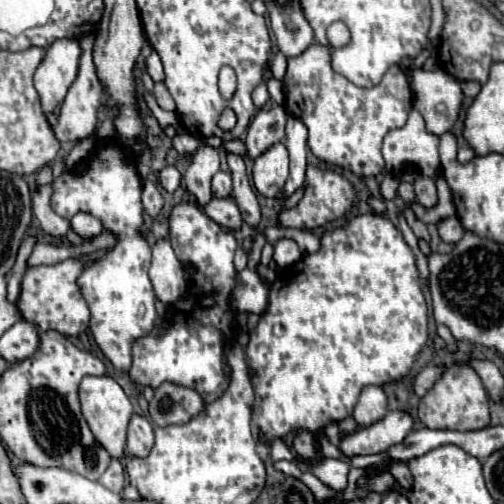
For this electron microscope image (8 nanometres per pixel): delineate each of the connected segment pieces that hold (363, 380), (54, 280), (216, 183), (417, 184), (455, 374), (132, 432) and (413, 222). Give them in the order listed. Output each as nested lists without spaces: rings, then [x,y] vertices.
[[[364,213],[364,215],[350,217],[344,227],[336,227],[334,231],[324,231],[320,235],[320,249],[316,253],[308,253],[300,261],[296,261],[292,267],[278,271],[276,281],[270,285],[268,307],[260,315],[256,329],[250,331],[250,341],[246,345],[246,363],[248,363],[250,381],[254,387],[254,397],[256,397],[254,407],[252,407],[252,425],[254,425],[256,439],[270,447],[274,439],[284,437],[290,431],[306,427],[308,431],[318,433],[328,423],[338,423],[342,419],[352,417],[362,389],[366,385],[386,385],[386,383],[394,383],[402,377],[408,377],[418,359],[418,353],[424,349],[426,341],[428,341],[428,307],[426,307],[426,299],[420,289],[418,269],[416,269],[414,255],[412,255],[408,243],[404,241],[402,233],[392,225],[392,221],[386,219],[384,215]]]
[[[70,257],[66,261],[60,261],[48,267],[42,265],[42,267],[26,269],[24,279],[22,279],[22,291],[16,301],[16,307],[22,319],[32,323],[38,329],[38,333],[44,333],[46,329],[54,329],[66,337],[78,337],[80,333],[84,333],[90,323],[90,309],[76,281],[80,273],[84,271],[84,267],[88,265],[90,263],[82,259]]]
[[[218,171],[212,177],[212,193],[214,193],[214,197],[224,199],[224,197],[230,195],[230,191],[232,191],[232,177],[230,177],[230,173]]]
[[[418,175],[414,181],[414,191],[416,191],[416,199],[420,205],[424,205],[426,209],[432,209],[438,203],[438,195],[436,195],[436,183],[430,177],[422,177]]]
[[[450,367],[442,379],[422,397],[418,405],[420,421],[430,429],[474,431],[490,425],[486,389],[472,367]]]
[[[134,415],[128,425],[126,453],[134,457],[146,457],[154,445],[154,427],[144,415]]]
[[[406,207],[406,209],[404,209],[404,217],[406,217],[406,221],[408,221],[410,229],[414,231],[414,235],[416,235],[418,239],[424,239],[424,241],[430,241],[430,233],[428,233],[426,225],[424,225],[424,223],[422,223],[420,219],[416,219],[416,217],[414,217],[414,213],[410,211],[410,207]]]

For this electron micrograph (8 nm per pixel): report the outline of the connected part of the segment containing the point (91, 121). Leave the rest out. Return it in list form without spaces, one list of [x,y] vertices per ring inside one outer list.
[[[86,35],[80,39],[82,45],[82,59],[80,59],[80,71],[74,81],[74,85],[68,89],[68,95],[62,103],[60,115],[58,115],[58,125],[56,125],[56,139],[66,143],[66,141],[80,141],[86,139],[94,133],[96,127],[96,109],[102,105],[102,85],[94,73],[94,63],[92,63],[92,45],[94,45],[94,35]]]

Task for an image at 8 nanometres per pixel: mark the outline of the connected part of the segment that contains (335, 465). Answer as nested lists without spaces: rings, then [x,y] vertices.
[[[320,459],[314,461],[312,465],[308,465],[308,469],[330,489],[334,491],[344,491],[346,489],[346,477],[348,477],[348,463],[336,461],[336,459]]]

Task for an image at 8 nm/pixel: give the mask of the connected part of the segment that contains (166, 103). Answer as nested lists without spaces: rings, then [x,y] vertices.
[[[154,83],[154,97],[156,97],[158,105],[164,111],[174,111],[176,109],[174,107],[174,101],[172,101],[172,97],[170,97],[170,93],[168,93],[168,89],[166,89],[164,83]]]

